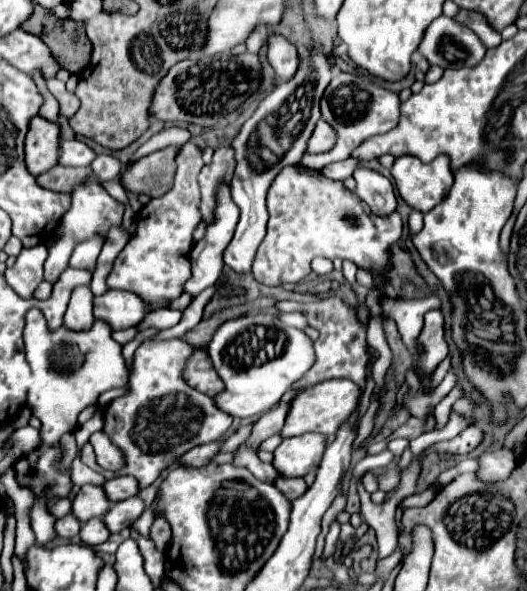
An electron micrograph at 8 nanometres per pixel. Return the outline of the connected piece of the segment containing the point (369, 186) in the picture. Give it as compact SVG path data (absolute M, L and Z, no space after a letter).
M357 167L355 171L355 181L357 181L357 195L371 207L373 215L385 217L395 211L397 201L393 193L393 185L387 177L381 173L367 169L367 167Z

